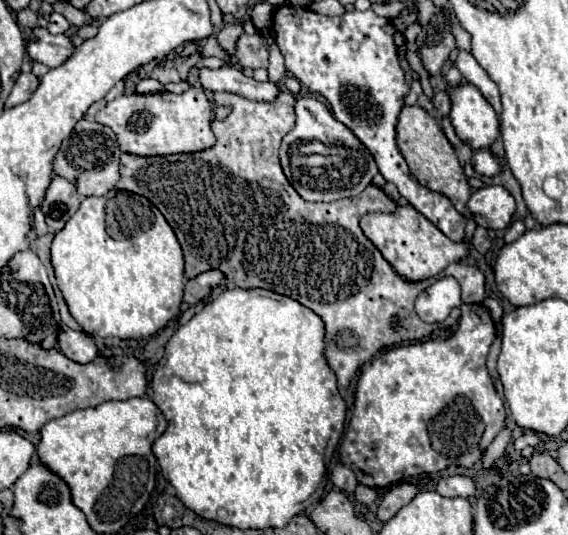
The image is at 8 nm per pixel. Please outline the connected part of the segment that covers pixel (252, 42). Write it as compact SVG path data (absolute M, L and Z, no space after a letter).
M243 34L237 42L237 50L235 56L239 60L239 64L243 68L267 68L267 60L269 60L269 50L267 50L267 42L261 34Z

